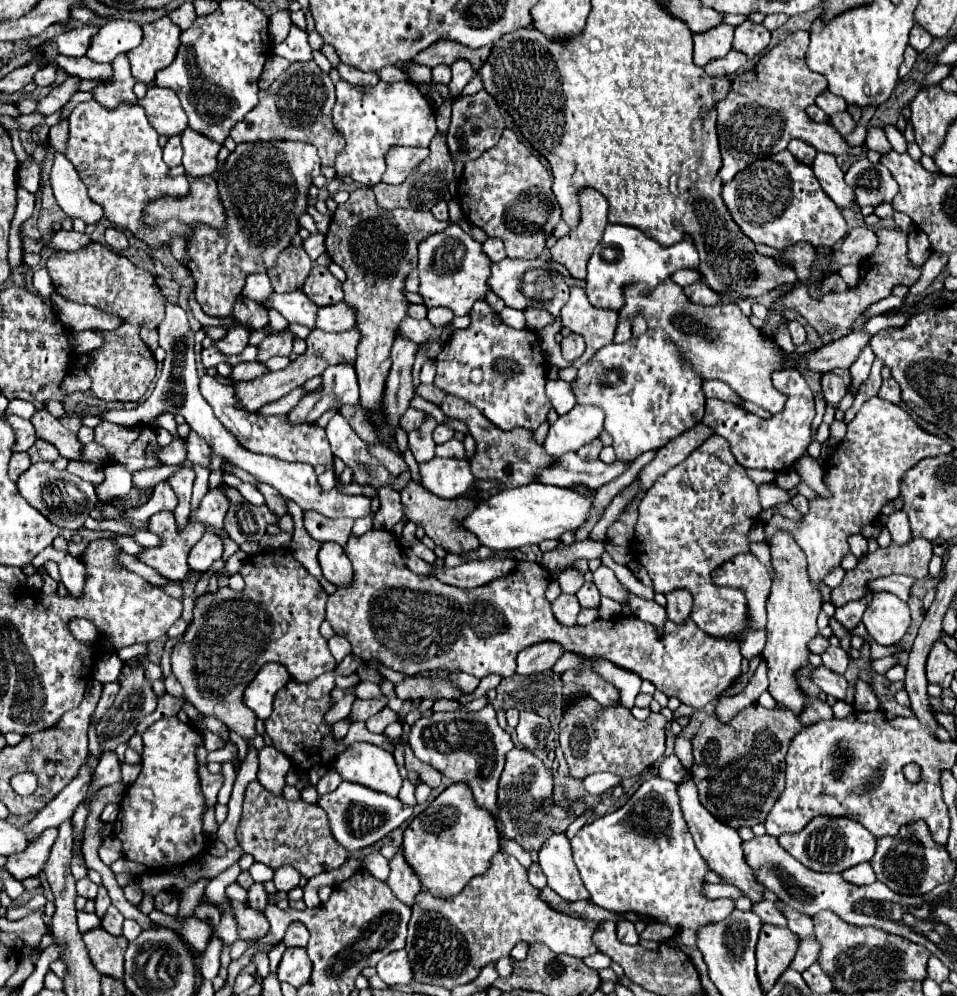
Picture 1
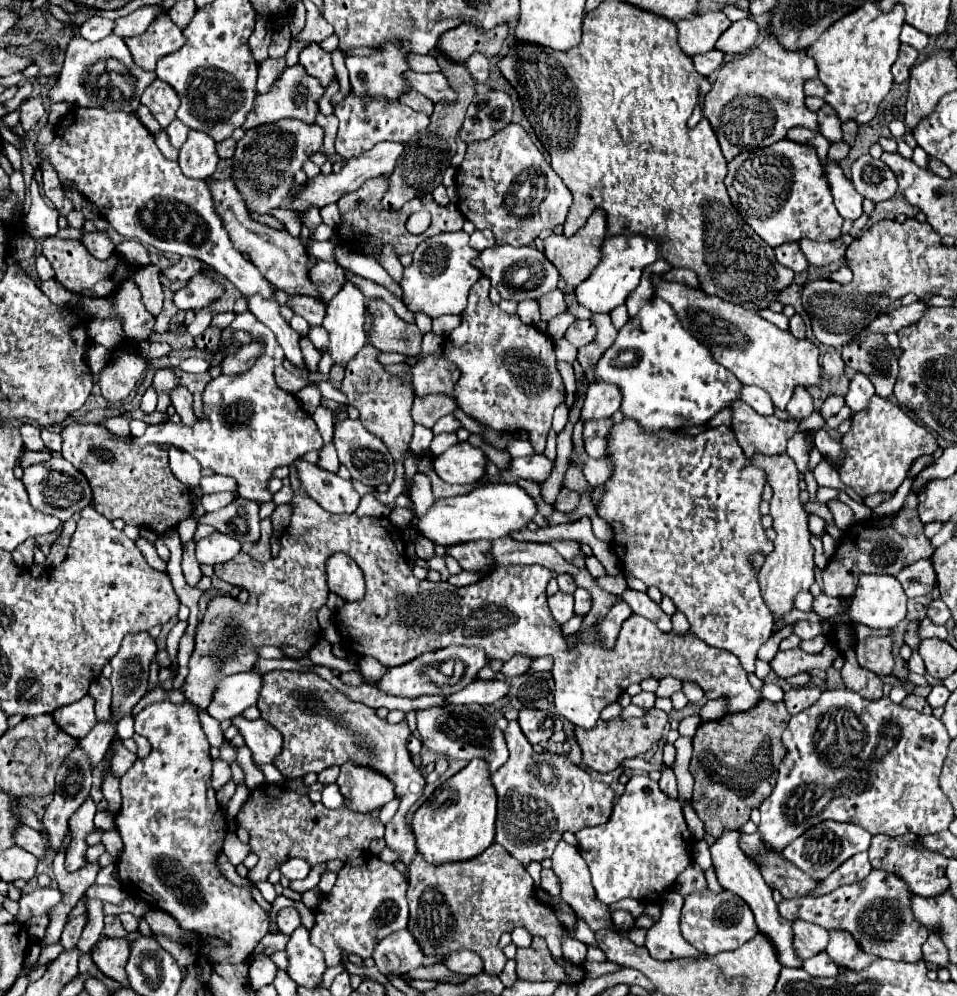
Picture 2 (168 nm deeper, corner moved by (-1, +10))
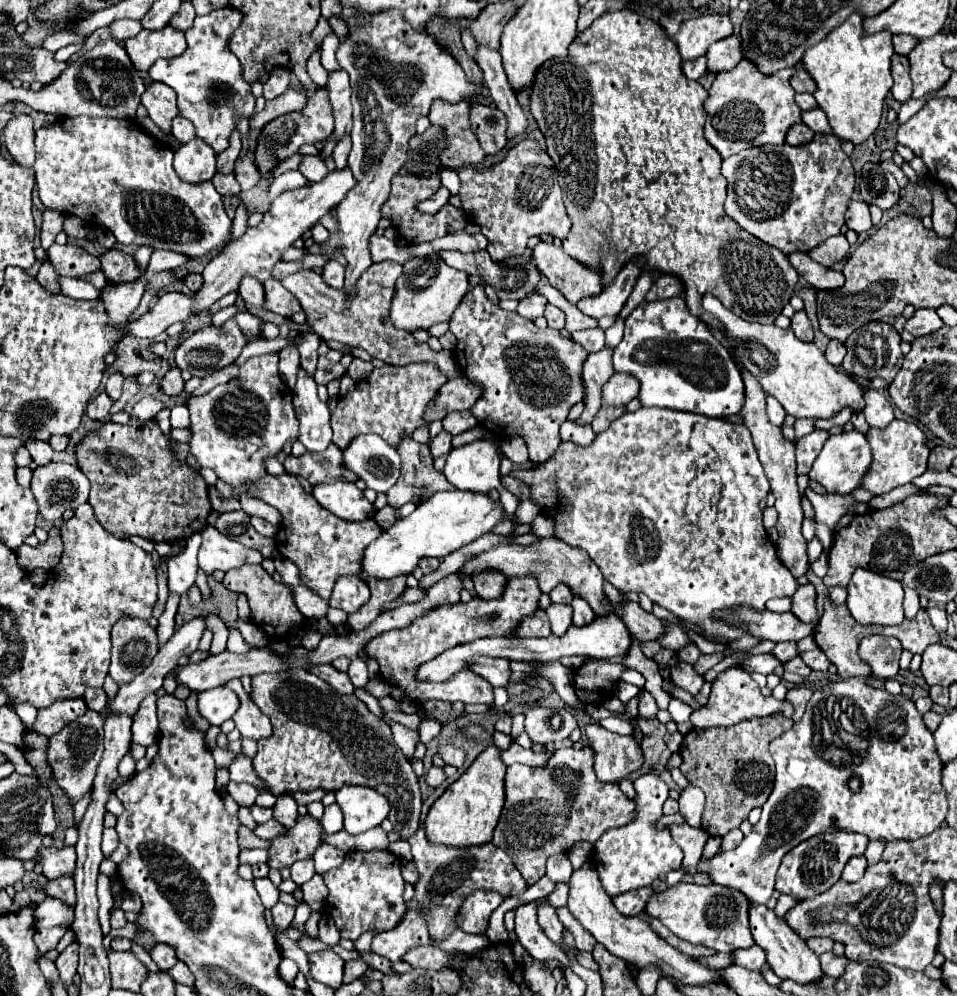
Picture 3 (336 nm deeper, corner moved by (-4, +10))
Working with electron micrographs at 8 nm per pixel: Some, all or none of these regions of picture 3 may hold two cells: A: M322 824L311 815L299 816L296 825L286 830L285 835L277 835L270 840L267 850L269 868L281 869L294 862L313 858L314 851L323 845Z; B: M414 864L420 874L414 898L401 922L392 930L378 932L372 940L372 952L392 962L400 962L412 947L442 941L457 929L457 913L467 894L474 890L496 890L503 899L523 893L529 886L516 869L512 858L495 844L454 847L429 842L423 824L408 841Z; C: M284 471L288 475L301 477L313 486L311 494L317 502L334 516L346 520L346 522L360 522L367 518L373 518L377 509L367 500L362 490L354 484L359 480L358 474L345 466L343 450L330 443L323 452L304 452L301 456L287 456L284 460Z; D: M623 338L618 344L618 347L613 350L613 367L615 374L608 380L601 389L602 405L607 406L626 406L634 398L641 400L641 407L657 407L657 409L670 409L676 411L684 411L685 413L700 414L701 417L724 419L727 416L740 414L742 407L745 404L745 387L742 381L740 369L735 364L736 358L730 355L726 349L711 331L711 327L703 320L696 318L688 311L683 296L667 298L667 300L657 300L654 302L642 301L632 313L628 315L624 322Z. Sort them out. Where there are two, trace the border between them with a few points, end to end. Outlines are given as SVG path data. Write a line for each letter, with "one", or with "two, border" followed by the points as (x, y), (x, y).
A: one
B: two, border (409, 909), (415, 908), (424, 916), (428, 934), (432, 941)
C: two, border (353, 482), (341, 480), (313, 486)
D: two, border (615, 373), (617, 371), (627, 372), (639, 381), (637, 397)

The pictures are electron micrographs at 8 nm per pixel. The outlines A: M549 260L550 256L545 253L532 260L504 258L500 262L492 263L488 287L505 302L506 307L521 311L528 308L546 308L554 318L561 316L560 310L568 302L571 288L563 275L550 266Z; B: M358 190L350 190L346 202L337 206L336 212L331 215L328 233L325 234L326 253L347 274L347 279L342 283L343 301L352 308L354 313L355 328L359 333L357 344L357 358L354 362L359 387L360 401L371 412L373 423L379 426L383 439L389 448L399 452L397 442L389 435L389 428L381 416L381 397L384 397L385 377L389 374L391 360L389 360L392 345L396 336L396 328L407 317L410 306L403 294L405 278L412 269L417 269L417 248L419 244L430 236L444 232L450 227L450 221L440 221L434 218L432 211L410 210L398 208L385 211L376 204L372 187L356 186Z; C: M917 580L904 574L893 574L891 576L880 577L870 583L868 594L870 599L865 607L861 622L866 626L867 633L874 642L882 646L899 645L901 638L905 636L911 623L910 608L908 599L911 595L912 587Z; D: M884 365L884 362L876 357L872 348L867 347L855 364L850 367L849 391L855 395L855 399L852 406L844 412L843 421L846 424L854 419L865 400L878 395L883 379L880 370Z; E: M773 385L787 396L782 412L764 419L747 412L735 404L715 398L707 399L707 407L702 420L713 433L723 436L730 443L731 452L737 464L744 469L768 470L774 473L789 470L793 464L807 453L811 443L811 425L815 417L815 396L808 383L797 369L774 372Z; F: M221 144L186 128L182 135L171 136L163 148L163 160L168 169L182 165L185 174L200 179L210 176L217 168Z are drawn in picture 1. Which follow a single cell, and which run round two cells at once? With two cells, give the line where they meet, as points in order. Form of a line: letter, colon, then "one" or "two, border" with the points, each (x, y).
A: one
B: one
C: two, border (870, 594), (873, 591), (880, 590), (892, 591), (905, 602)
D: two, border (876, 357), (871, 363), (865, 382), (855, 395)
E: one
F: two, border (181, 135), (182, 150), (182, 164)

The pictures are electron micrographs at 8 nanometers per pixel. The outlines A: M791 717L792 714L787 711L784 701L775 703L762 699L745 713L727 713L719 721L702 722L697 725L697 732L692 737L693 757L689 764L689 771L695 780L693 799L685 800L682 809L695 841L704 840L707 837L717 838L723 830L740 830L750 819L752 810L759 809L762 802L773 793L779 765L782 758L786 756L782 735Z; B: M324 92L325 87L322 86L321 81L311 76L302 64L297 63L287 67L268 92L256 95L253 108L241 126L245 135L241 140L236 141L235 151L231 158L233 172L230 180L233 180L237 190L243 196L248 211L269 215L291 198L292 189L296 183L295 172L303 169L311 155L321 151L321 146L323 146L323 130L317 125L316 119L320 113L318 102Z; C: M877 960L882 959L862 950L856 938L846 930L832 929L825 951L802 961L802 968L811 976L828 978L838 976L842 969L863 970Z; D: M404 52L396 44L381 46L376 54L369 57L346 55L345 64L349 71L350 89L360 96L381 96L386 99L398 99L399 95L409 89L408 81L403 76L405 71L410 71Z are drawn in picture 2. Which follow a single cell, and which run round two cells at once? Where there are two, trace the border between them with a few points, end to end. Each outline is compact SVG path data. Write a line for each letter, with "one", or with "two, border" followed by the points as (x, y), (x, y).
A: two, border (692, 800), (693, 808), (702, 821), (707, 836)
B: two, border (315, 123), (305, 123), (295, 118), (284, 118), (262, 123), (245, 131)
C: two, border (823, 951), (831, 960), (840, 970)
D: one

